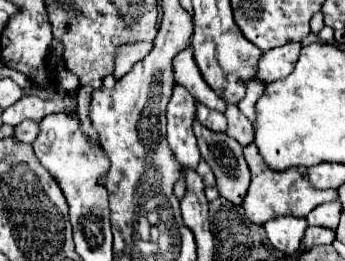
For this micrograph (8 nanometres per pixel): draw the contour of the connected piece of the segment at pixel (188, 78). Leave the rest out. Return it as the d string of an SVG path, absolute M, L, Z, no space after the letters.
M187 45L175 59L173 59L173 79L177 85L185 87L199 103L215 109L215 111L225 111L225 101L217 97L217 93L205 83L195 59L193 59L193 49Z

